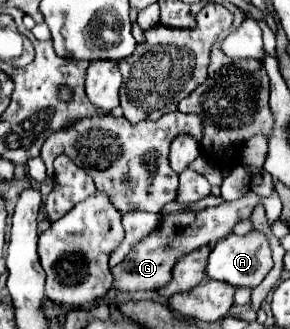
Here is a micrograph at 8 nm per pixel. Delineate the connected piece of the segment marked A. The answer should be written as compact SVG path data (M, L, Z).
M251 230L245 236L229 234L227 238L223 238L223 240L219 240L215 244L213 252L209 254L207 278L231 282L233 286L249 286L249 288L255 288L255 286L261 284L261 280L265 278L265 274L271 268L273 268L273 258L271 258L269 238L263 232L259 232L259 230Z

